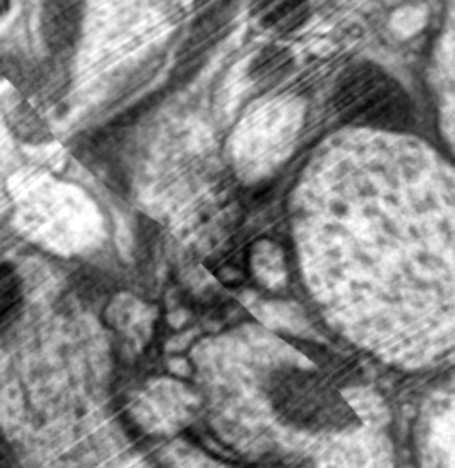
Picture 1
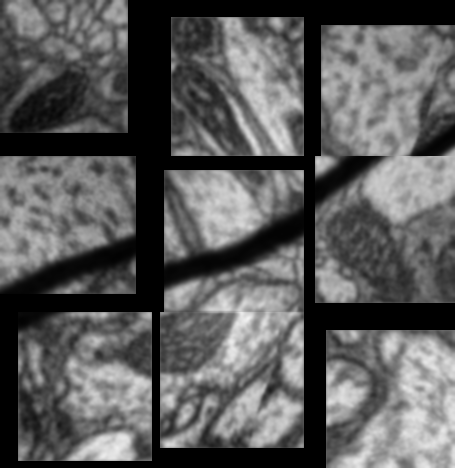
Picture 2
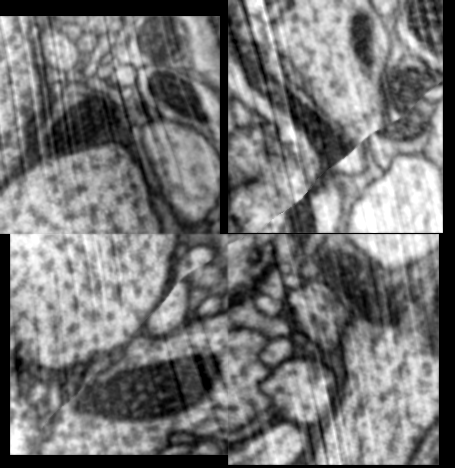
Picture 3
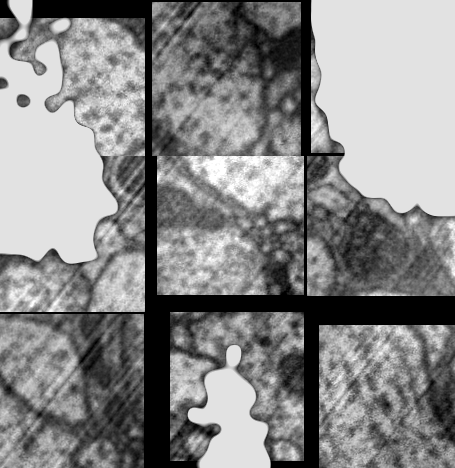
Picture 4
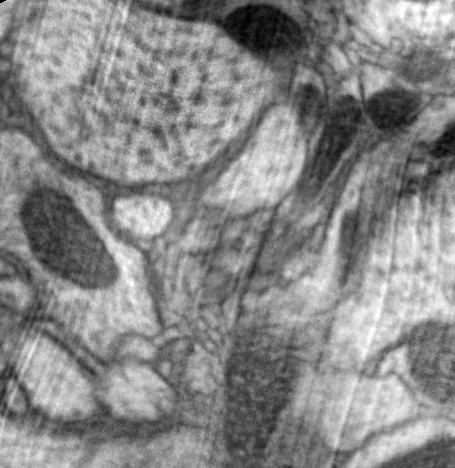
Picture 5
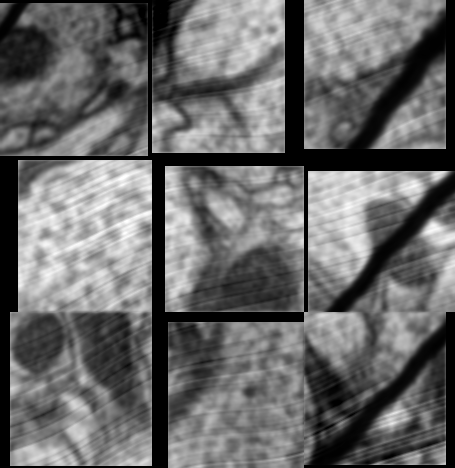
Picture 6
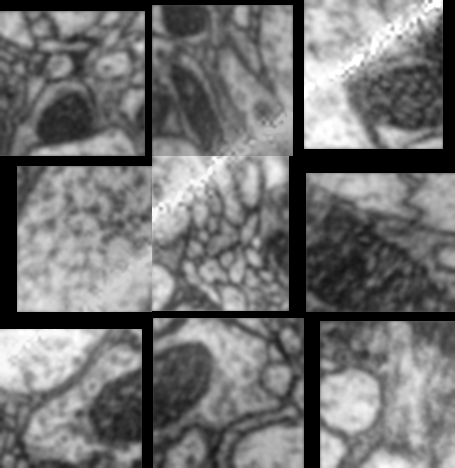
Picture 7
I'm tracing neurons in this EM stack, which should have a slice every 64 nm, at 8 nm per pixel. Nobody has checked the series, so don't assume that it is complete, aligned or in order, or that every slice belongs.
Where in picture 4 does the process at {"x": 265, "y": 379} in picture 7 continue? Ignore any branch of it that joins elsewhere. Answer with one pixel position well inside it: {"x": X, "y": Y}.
{"x": 181, "y": 338}

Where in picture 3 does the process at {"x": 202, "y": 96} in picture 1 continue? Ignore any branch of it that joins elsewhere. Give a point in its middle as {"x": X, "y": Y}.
{"x": 242, "y": 116}

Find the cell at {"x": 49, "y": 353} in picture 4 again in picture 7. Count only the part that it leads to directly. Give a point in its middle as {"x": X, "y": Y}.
{"x": 444, "y": 198}

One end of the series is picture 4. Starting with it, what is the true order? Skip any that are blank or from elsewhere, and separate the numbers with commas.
4, 6, 1, 3, 2, 5, 7

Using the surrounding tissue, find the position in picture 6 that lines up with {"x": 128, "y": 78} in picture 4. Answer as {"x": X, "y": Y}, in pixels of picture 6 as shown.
{"x": 44, "y": 227}

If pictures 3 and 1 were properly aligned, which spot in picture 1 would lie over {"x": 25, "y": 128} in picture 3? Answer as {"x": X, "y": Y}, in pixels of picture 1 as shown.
{"x": 441, "y": 102}

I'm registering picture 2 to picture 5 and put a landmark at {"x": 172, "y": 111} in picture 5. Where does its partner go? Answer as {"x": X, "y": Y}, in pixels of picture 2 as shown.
{"x": 87, "y": 220}

